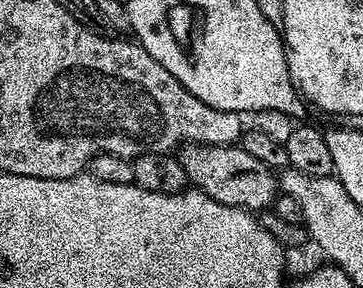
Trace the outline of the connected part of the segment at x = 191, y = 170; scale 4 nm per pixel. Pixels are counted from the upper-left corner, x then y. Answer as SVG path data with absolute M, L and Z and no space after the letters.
M184 144L179 147L178 157L186 172L188 182L206 196L218 200L218 204L261 212L269 209L278 197L278 178L272 167L262 164L262 160L250 156L250 152L246 152L243 145L197 146L195 144Z

